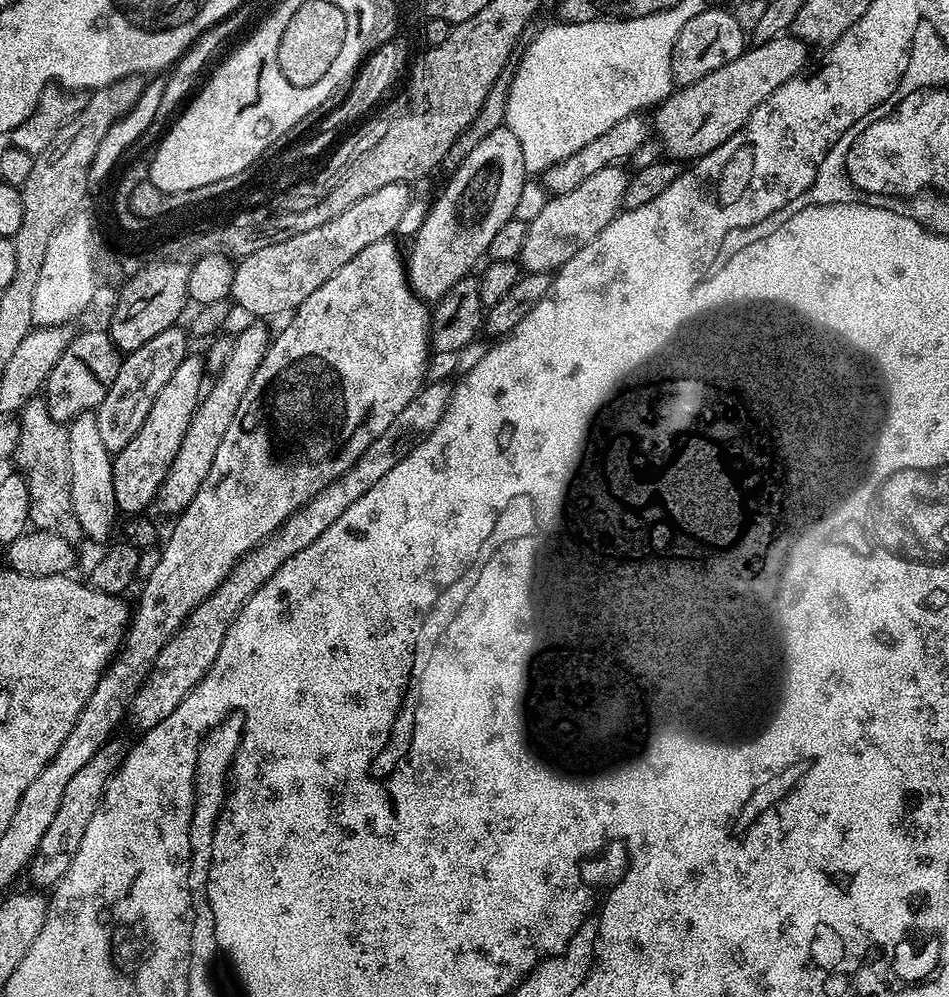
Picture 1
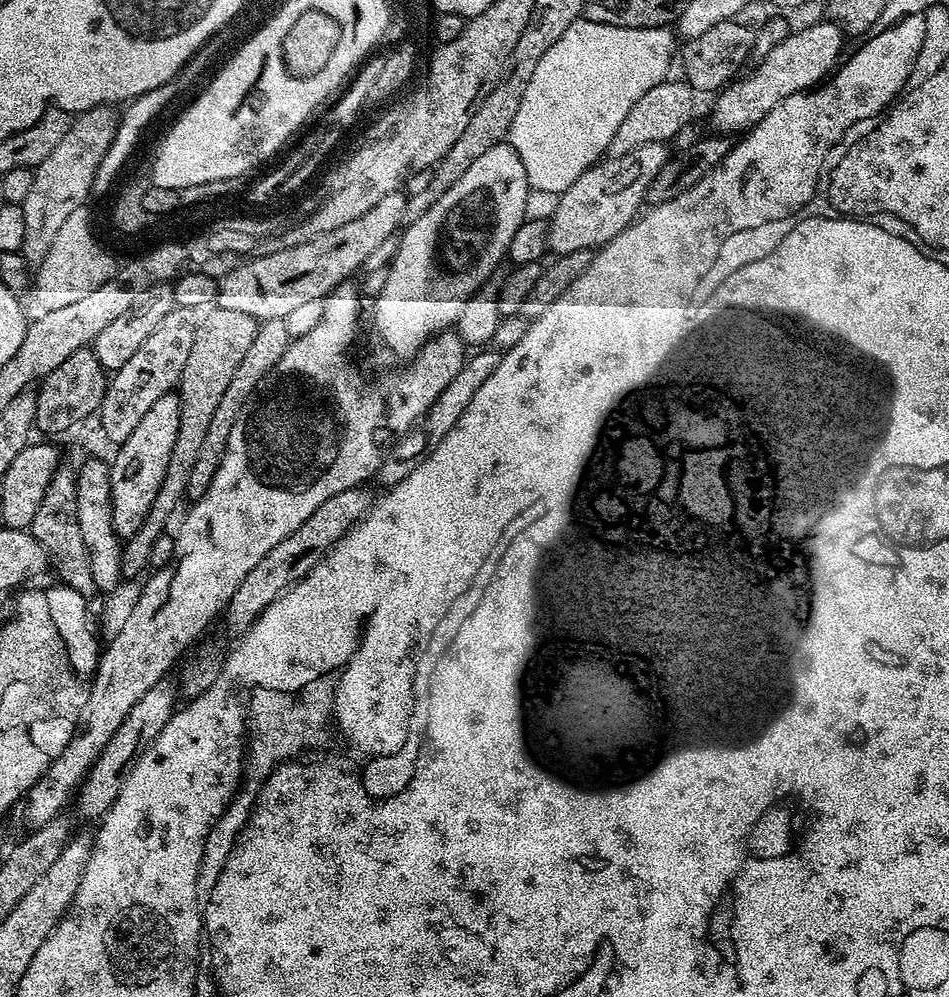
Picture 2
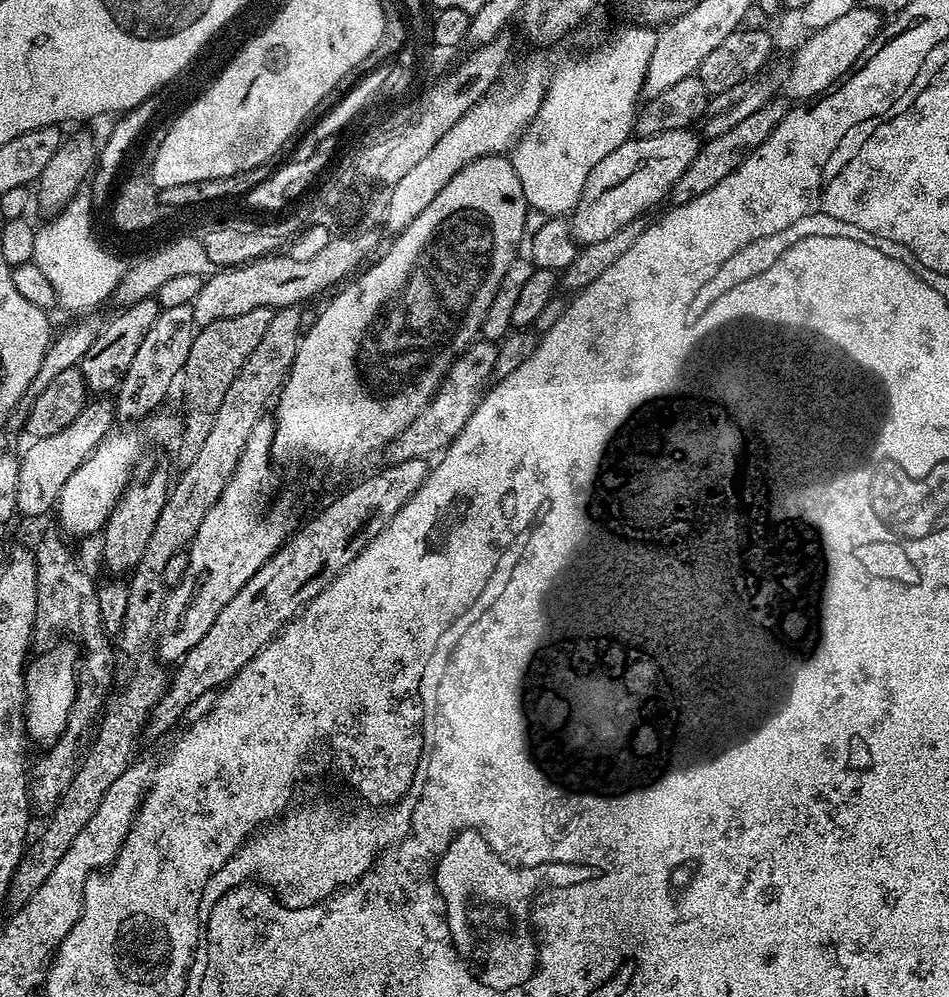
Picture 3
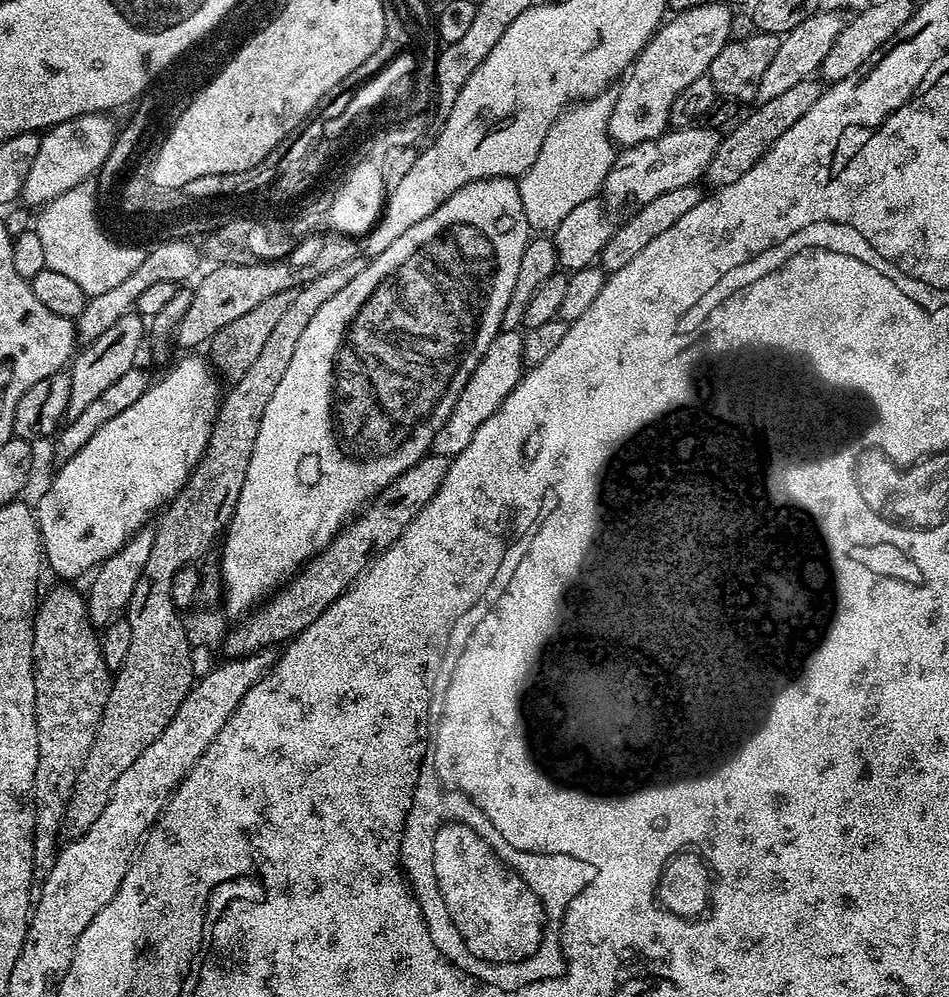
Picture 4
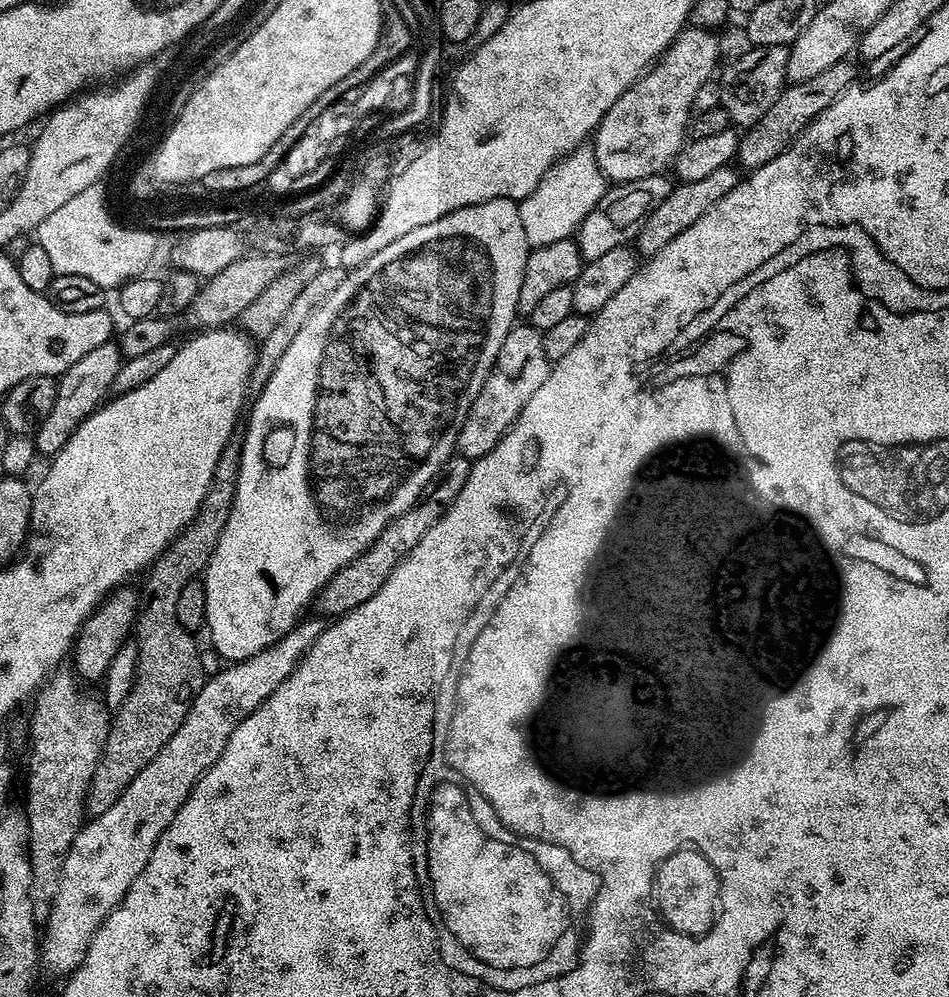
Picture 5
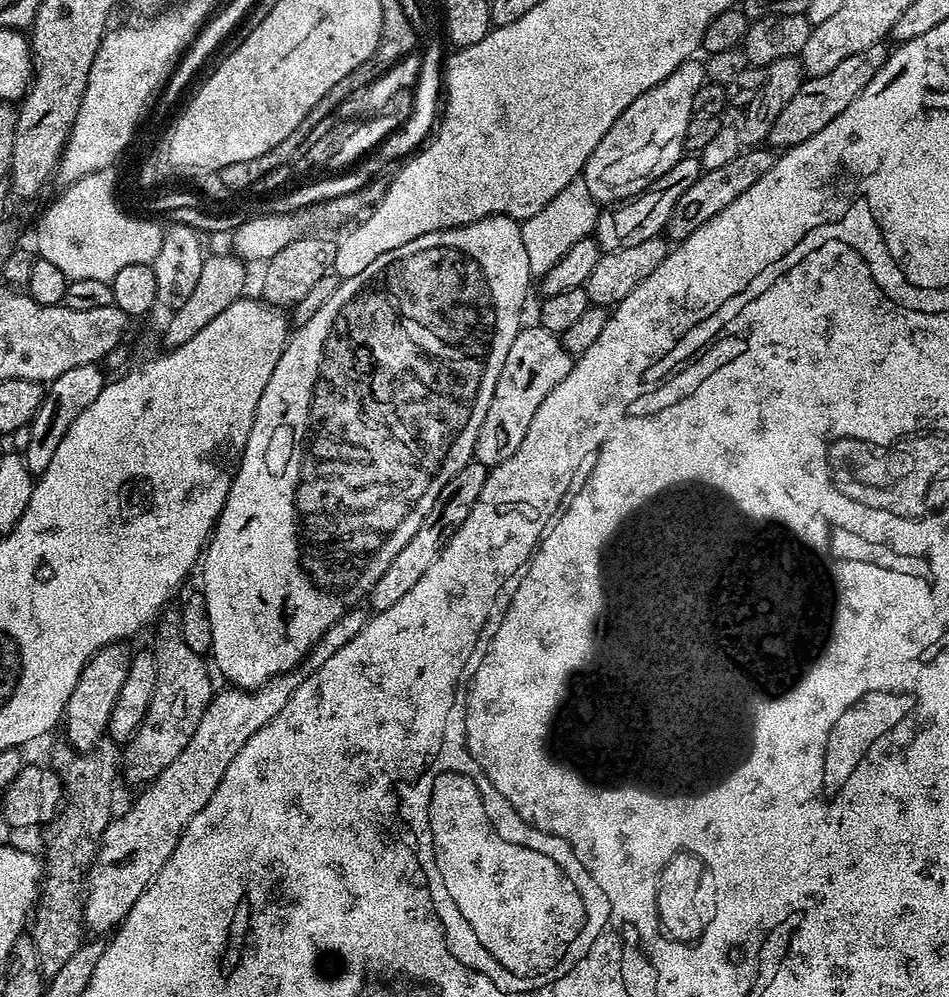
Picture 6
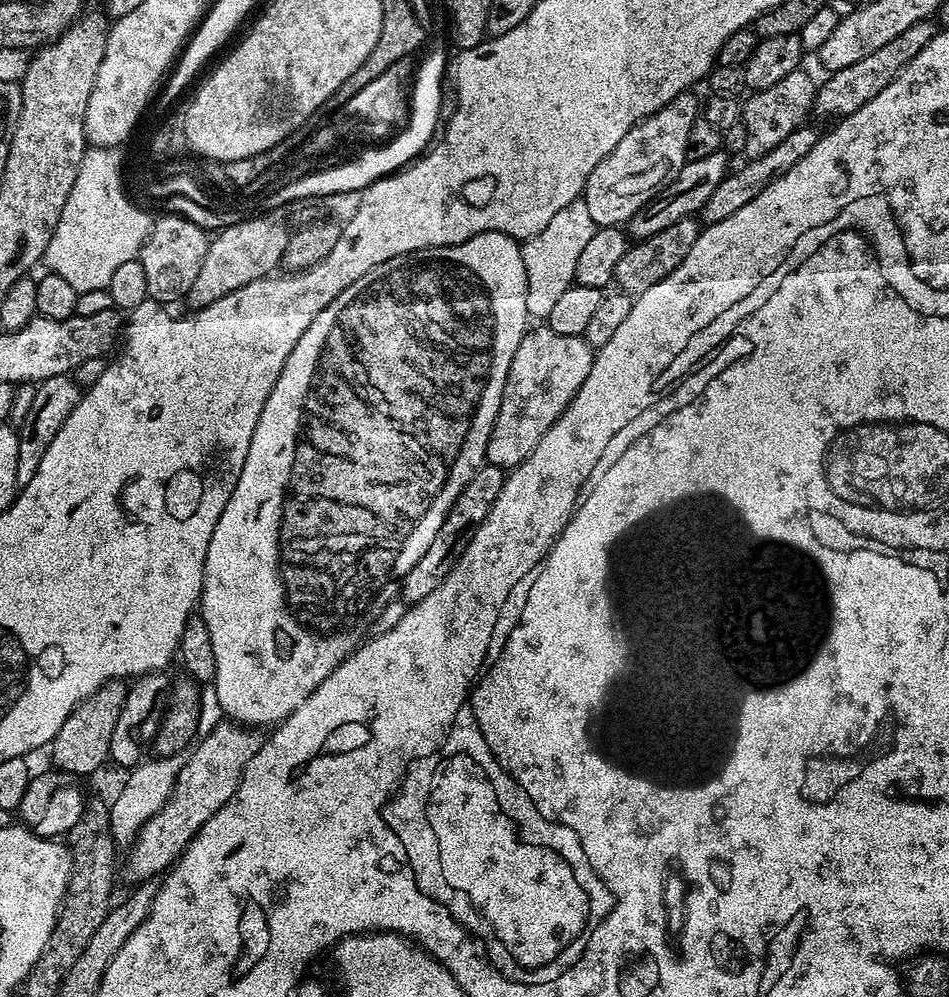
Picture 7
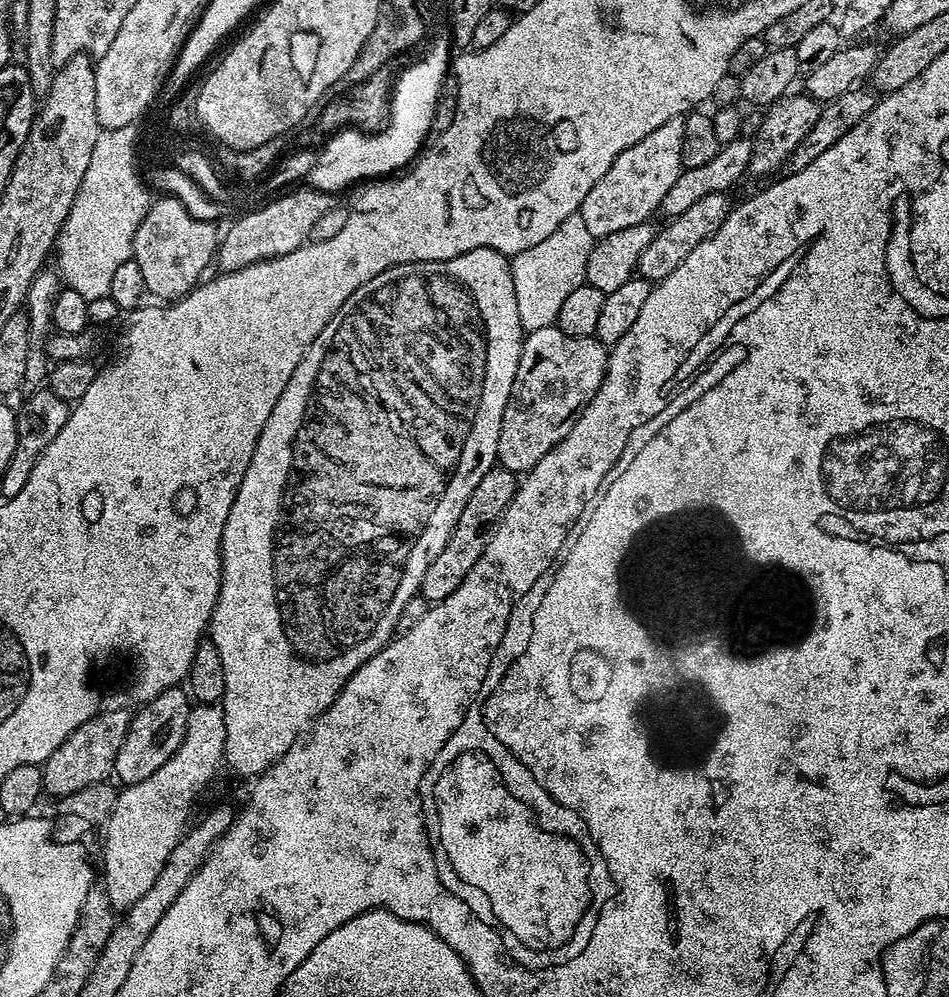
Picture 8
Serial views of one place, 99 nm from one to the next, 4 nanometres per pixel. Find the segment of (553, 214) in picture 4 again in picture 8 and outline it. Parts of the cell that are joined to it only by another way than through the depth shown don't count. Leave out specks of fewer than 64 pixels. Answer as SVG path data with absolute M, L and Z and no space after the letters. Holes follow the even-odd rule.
M577 214L566 218L554 234L550 234L538 246L530 246L530 250L522 250L517 256L511 257L512 277L514 278L514 295L518 297L518 318L522 322L525 333L534 330L542 330L555 325L558 318L558 310L562 310L562 302L572 291L578 290L578 286L586 283L586 258L590 254L594 237L590 230L586 230L586 222Z

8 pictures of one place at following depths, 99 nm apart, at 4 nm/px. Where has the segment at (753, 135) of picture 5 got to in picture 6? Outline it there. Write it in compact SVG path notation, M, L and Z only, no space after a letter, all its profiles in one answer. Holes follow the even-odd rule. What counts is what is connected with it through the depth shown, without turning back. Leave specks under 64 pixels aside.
M878 43L866 50L858 50L858 54L850 54L850 58L838 62L834 70L821 76L808 76L798 94L790 98L782 114L774 118L767 143L773 149L787 150L793 144L806 142L806 138L814 138L822 126L830 126L830 122L834 122L834 118L838 118L838 114L842 114L842 110L846 110L846 106L850 106L858 94L862 94L870 78L874 78L874 74L878 74L878 70L888 61L889 49L884 47L883 43Z

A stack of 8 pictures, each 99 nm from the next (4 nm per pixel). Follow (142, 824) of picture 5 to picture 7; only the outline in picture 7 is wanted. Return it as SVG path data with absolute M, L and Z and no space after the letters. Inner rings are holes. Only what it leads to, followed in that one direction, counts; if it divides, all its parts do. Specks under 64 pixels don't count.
M221 722L203 739L195 745L196 753L183 761L168 801L141 826L127 849L128 861L125 864L123 861L122 876L129 880L129 885L135 886L168 872L201 826L210 822L210 818L214 818L214 814L218 814L218 810L230 802L250 758L258 754L262 743L259 731L235 722Z

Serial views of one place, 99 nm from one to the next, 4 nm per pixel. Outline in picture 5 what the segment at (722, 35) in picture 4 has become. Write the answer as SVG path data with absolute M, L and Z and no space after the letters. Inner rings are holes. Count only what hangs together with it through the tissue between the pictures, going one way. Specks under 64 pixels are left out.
M685 27L683 32L677 34L676 41L664 51L663 56L635 84L624 91L622 98L618 98L618 102L614 102L610 110L606 110L590 144L596 165L605 181L627 182L655 176L663 173L668 162L670 164L677 157L677 153L686 143L686 129L694 112L698 89L707 80L713 79L721 61L716 37L715 31L706 28Z

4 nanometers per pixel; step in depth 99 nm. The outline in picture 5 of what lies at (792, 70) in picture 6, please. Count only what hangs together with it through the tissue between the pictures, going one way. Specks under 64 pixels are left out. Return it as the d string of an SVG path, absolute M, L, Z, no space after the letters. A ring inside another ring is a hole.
M783 44L778 46L752 47L749 52L742 54L742 58L727 61L718 76L720 86L720 107L728 112L728 119L733 125L746 130L754 122L758 122L774 106L780 93L786 87L788 75L786 62L788 48ZM721 75L721 76L720 76Z

